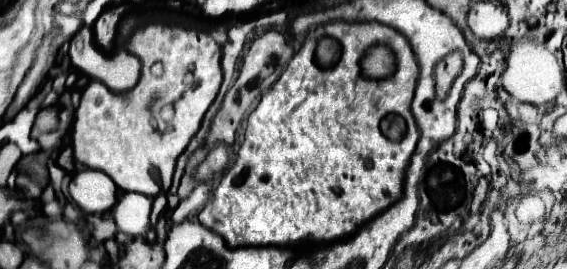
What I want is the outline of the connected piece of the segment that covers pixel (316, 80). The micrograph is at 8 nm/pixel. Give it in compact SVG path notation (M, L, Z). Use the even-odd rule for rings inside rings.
M339 21L311 31L283 75L263 93L255 111L247 117L245 139L235 165L219 181L213 201L199 213L201 225L219 233L229 247L287 247L297 253L355 235L403 195L405 171L419 141L419 129L411 113L417 75L411 45L391 27ZM377 45L391 49L395 71L383 79L367 79L361 73L361 57ZM389 113L401 115L407 123L407 133L399 141L391 141L381 133L381 121Z

